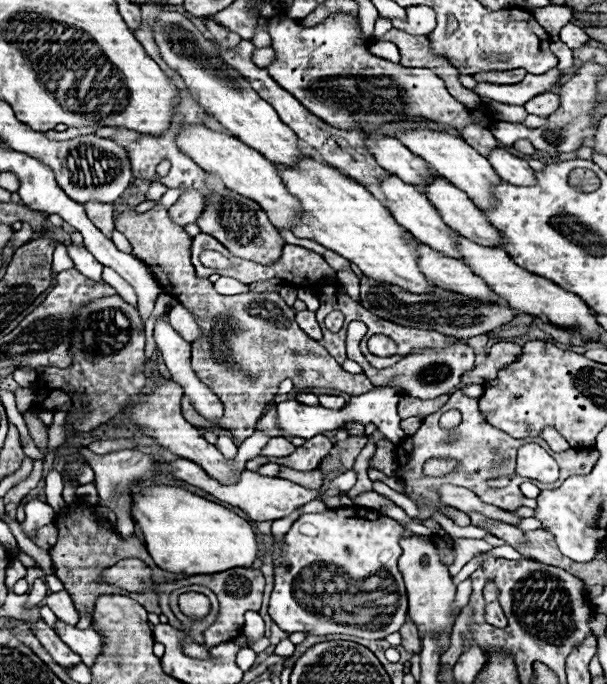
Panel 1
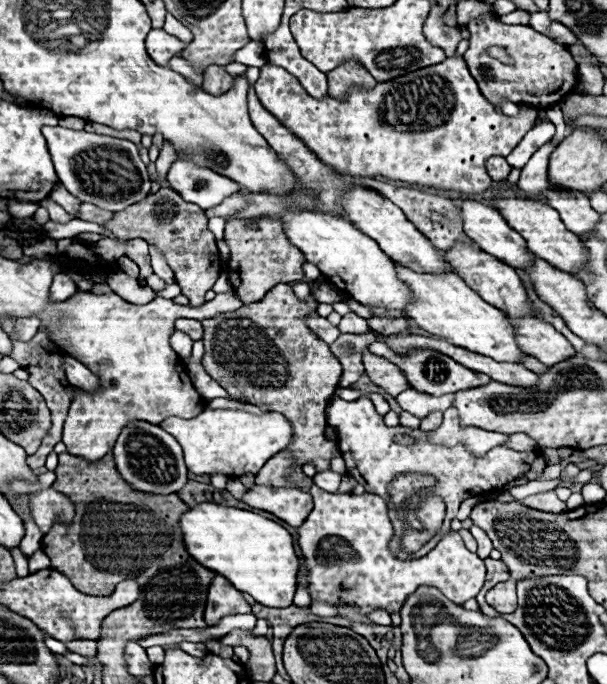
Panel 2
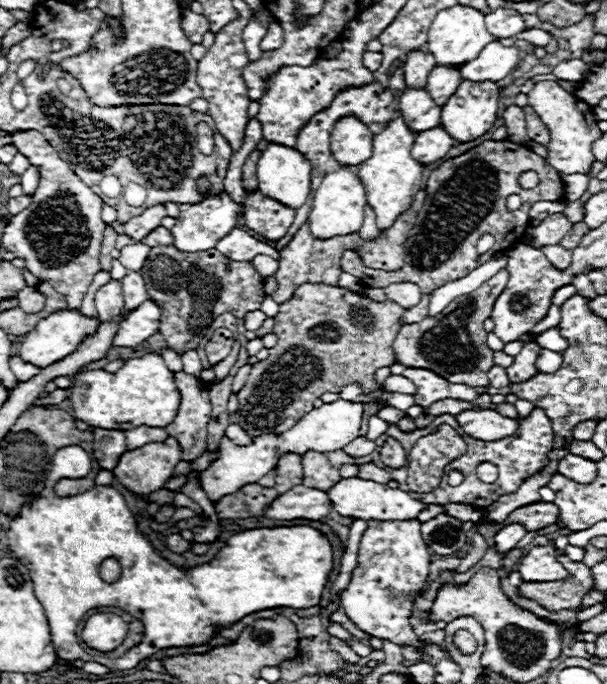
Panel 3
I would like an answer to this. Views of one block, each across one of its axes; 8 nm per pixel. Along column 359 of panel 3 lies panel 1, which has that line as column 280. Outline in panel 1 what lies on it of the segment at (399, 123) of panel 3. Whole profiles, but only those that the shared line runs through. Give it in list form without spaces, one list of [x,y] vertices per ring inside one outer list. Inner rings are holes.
[[[304,160],[298,168],[288,168],[282,164],[276,164],[276,168],[286,188],[296,194],[304,208],[300,222],[292,228],[296,238],[310,238],[356,264],[364,276],[388,282],[412,294],[428,294],[436,288],[420,272],[418,244],[408,240],[408,230],[402,228],[362,184],[316,160]]]

